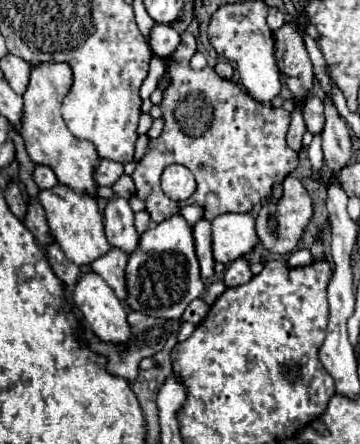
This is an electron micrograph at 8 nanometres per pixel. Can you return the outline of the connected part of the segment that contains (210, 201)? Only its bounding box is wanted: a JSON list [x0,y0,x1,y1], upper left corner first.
[132,32,298,224]

